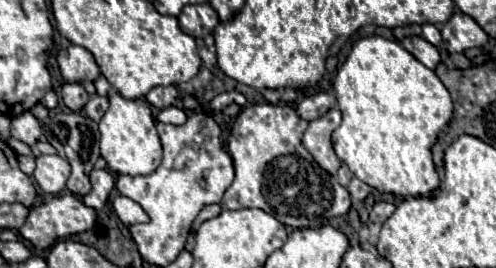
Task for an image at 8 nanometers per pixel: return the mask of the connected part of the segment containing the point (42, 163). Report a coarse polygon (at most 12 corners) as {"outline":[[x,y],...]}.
{"outline":[[58,155],[36,159],[34,179],[46,193],[60,193],[70,165]]}

